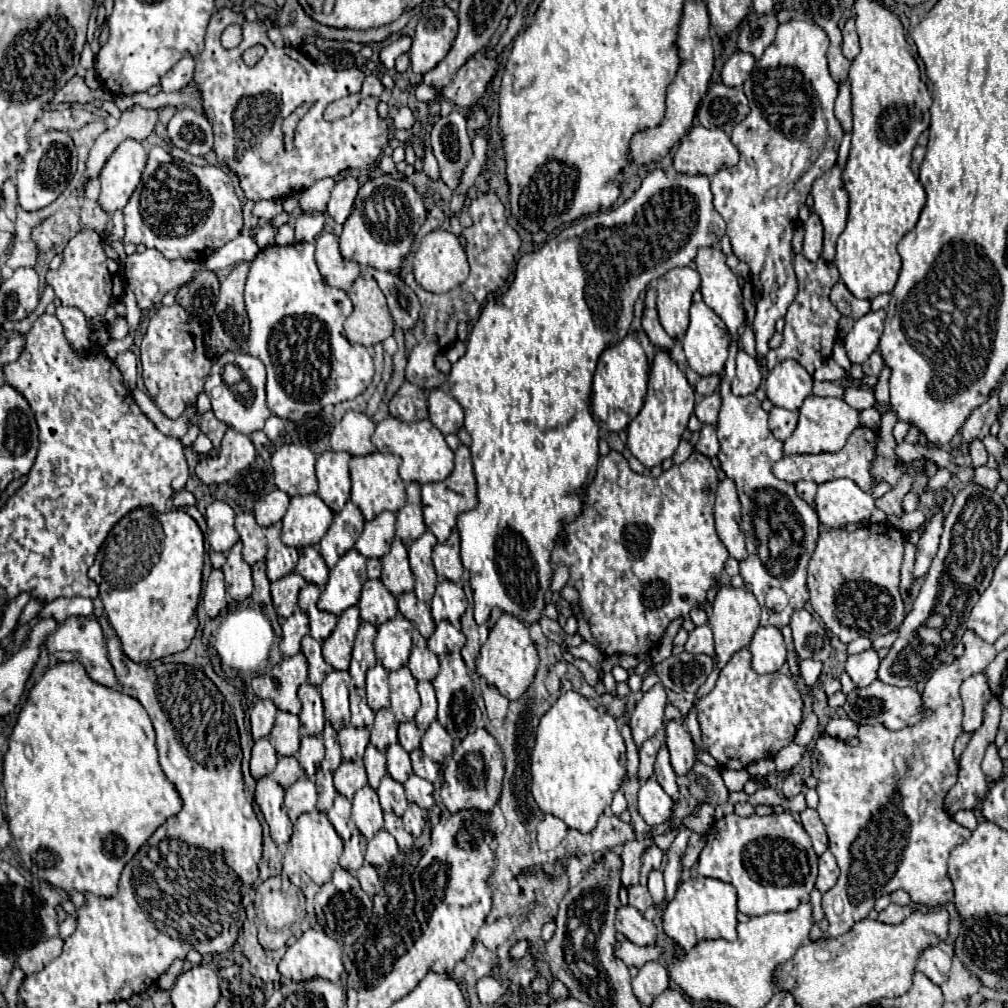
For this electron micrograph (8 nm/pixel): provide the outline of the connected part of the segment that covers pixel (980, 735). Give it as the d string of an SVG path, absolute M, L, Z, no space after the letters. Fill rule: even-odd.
M995 698L989 702L981 730L973 734L967 750L963 752L963 758L959 762L959 780L945 798L945 810L949 816L957 814L959 810L973 810L989 790L989 784L985 782L985 776L981 772L981 760L987 744L997 734L1001 708L1001 702Z

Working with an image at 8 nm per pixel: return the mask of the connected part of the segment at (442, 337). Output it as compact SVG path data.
M491 192L477 194L469 204L469 216L473 220L473 226L463 230L463 238L467 240L465 252L467 252L467 258L471 264L471 274L469 274L467 282L463 282L459 286L459 290L453 290L447 294L431 294L415 282L413 274L405 276L405 284L417 294L417 298L421 302L421 318L415 328L419 332L419 336L417 336L419 342L413 346L413 350L407 358L405 378L423 390L433 390L433 388L437 388L437 384L443 386L447 376L435 368L435 356L441 352L447 352L455 344L459 320L467 320L467 322L475 320L481 314L485 298L489 294L493 294L495 290L499 290L501 286L505 286L505 282L509 280L509 276L513 272L515 256L521 246L517 232L507 226L503 204L495 194L491 194Z

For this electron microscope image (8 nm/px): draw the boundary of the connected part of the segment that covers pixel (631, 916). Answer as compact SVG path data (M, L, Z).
M631 904L619 906L615 914L615 928L619 934L627 936L637 946L649 946L657 940L657 928L653 922L645 920L639 910L635 910Z

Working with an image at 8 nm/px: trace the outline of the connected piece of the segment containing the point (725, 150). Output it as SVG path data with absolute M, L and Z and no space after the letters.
M693 126L673 156L677 172L713 176L725 166L739 162L739 150L723 130L709 130L705 126Z

